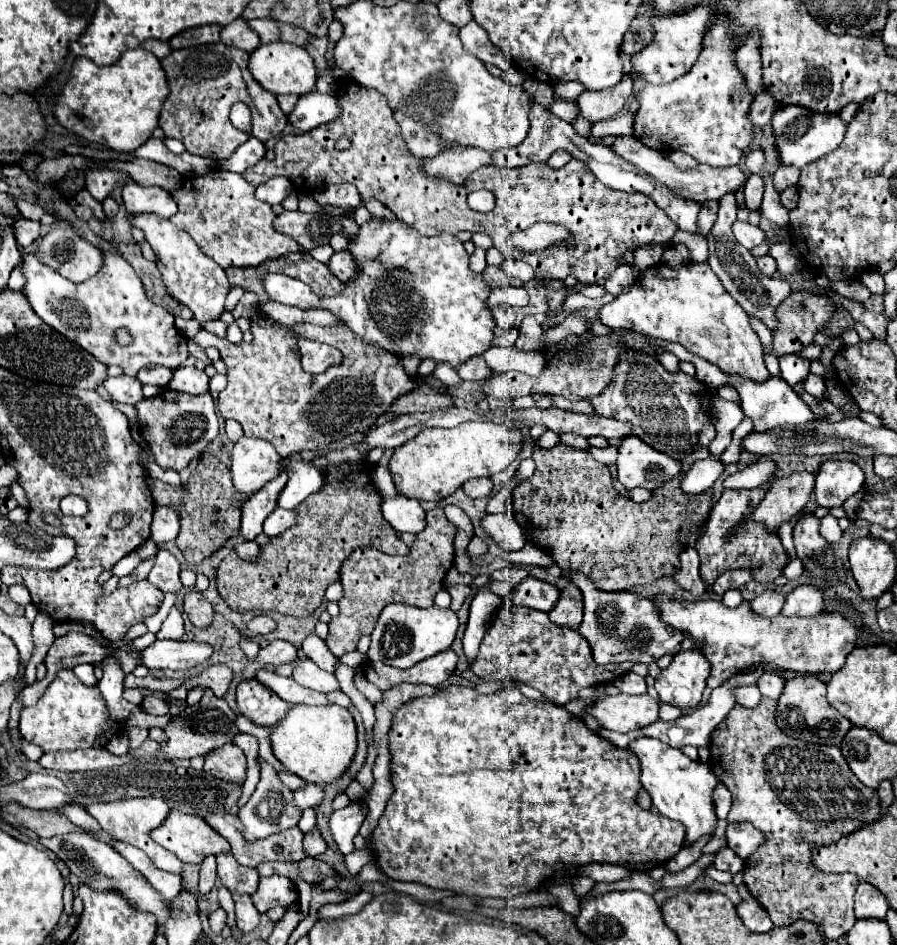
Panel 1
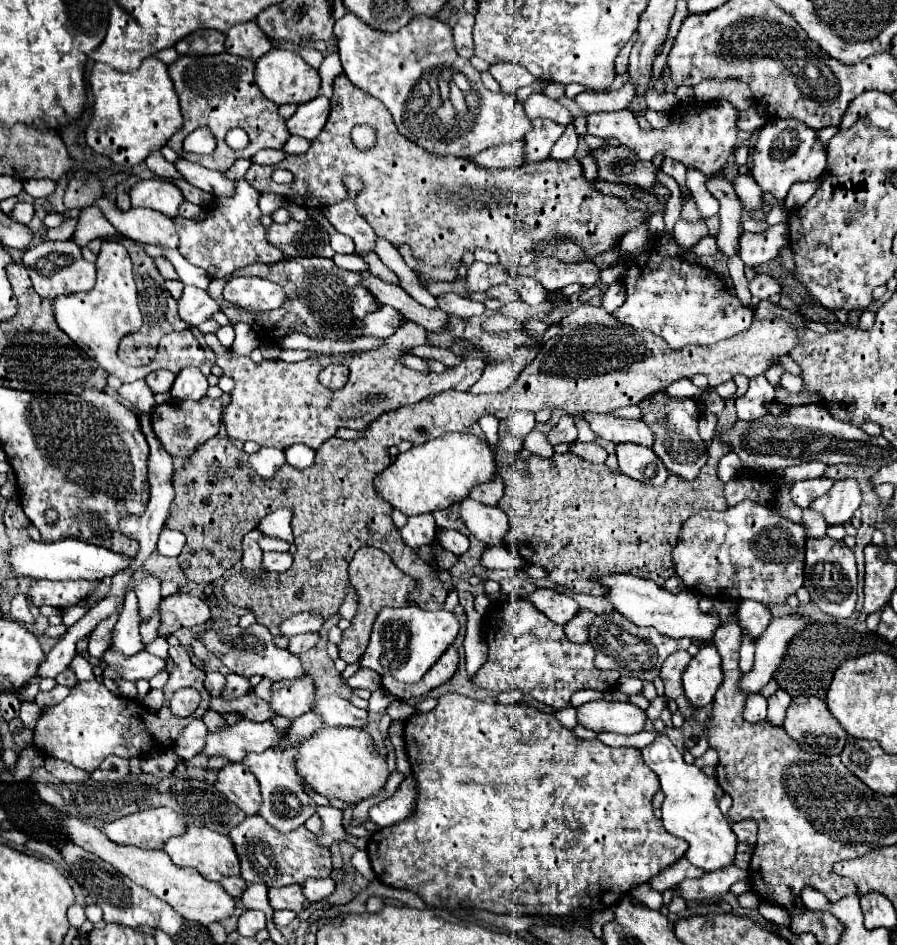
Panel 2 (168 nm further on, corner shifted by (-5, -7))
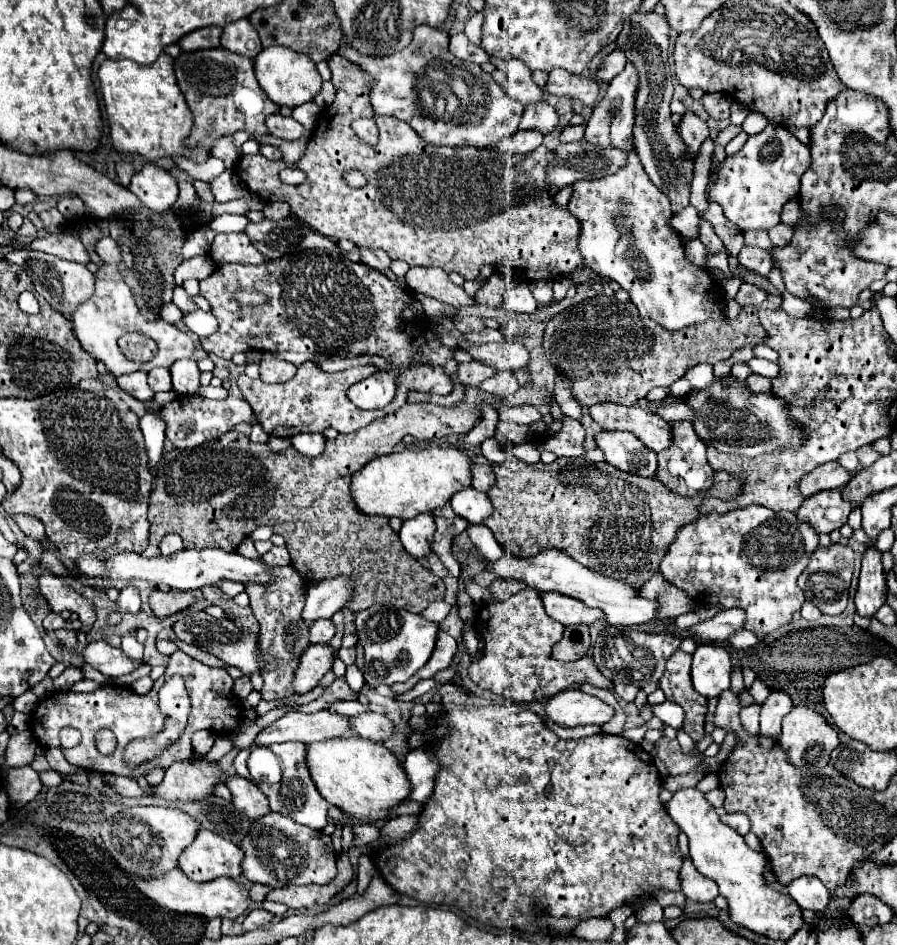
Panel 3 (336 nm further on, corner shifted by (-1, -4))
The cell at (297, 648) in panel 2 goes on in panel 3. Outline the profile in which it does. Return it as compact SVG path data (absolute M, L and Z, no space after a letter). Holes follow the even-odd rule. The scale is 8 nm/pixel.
M318 619L310 625L310 643L330 643L336 635L336 625L332 619Z

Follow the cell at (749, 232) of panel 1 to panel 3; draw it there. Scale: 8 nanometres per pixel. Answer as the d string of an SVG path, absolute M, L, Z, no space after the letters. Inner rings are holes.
M744 245L740 255L738 255L738 261L740 265L744 265L748 271L752 273L758 273L762 277L768 277L772 265L770 265L770 255L768 251L760 249L760 247L750 247L750 245Z

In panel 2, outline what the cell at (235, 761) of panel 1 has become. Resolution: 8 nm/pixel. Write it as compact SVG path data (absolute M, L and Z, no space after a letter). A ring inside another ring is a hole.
M242 762L226 764L222 770L218 770L214 786L218 788L218 792L226 794L238 808L242 808L248 816L256 814L262 804L258 780L254 780L254 774Z

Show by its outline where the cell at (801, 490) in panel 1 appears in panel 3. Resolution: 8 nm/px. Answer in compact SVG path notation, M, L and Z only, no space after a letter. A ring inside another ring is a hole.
M830 461L824 465L818 465L814 471L810 471L802 481L800 489L804 497L810 497L824 489L842 489L850 481L850 471L844 469L838 461Z

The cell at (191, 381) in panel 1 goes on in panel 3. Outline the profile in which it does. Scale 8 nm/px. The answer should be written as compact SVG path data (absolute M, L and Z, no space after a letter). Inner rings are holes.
M178 359L172 367L172 385L178 395L192 395L200 387L200 371L194 359Z

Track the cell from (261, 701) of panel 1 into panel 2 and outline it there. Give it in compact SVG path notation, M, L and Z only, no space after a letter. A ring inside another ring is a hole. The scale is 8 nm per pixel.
M310 676L306 680L280 680L270 688L270 710L276 716L294 720L310 710L310 700L314 698L314 682Z

